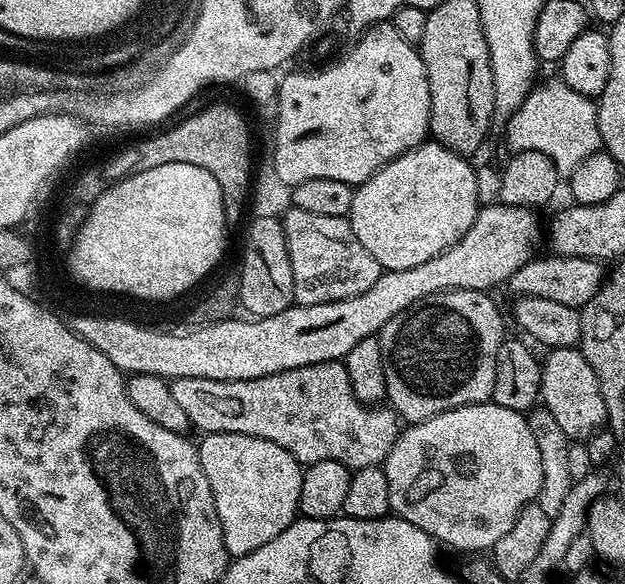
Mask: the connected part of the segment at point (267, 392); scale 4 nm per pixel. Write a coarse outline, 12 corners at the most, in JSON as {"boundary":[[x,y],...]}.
{"boundary":[[345,362],[169,380],[199,432],[295,461],[385,464],[400,416]]}

